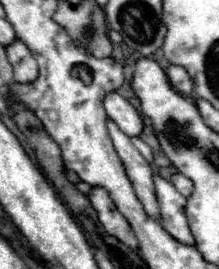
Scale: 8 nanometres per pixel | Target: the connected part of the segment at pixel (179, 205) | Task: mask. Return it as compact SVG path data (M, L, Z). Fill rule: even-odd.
M155 174L155 192L161 208L161 226L181 244L195 246L195 238L185 218L185 196L181 196L169 180Z

